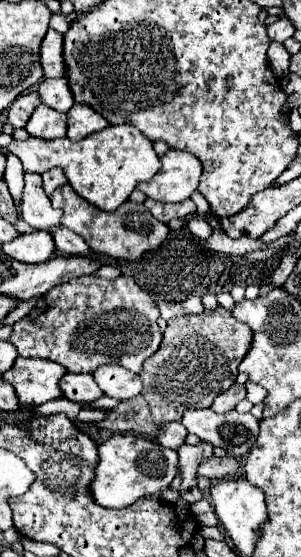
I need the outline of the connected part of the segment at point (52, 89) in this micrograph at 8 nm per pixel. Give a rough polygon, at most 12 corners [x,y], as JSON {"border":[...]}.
{"border":[[68,78],[42,80],[42,102],[58,112],[74,104]]}

